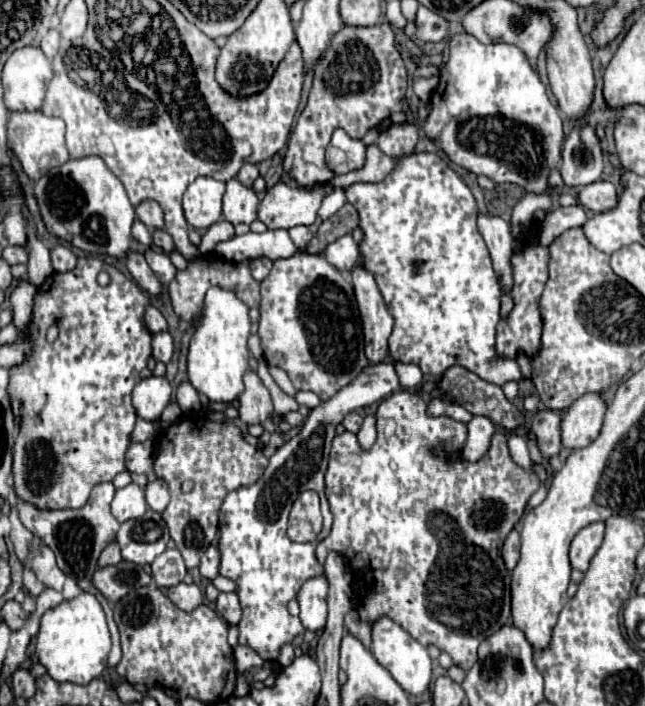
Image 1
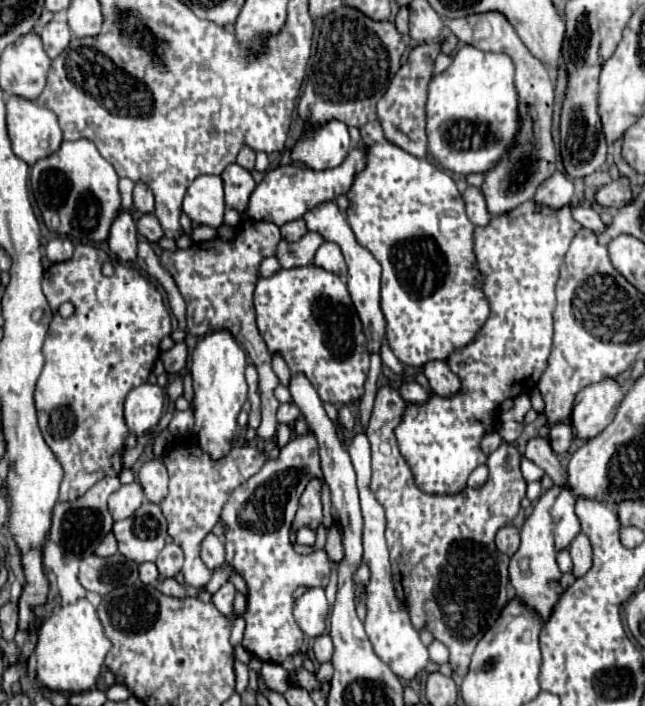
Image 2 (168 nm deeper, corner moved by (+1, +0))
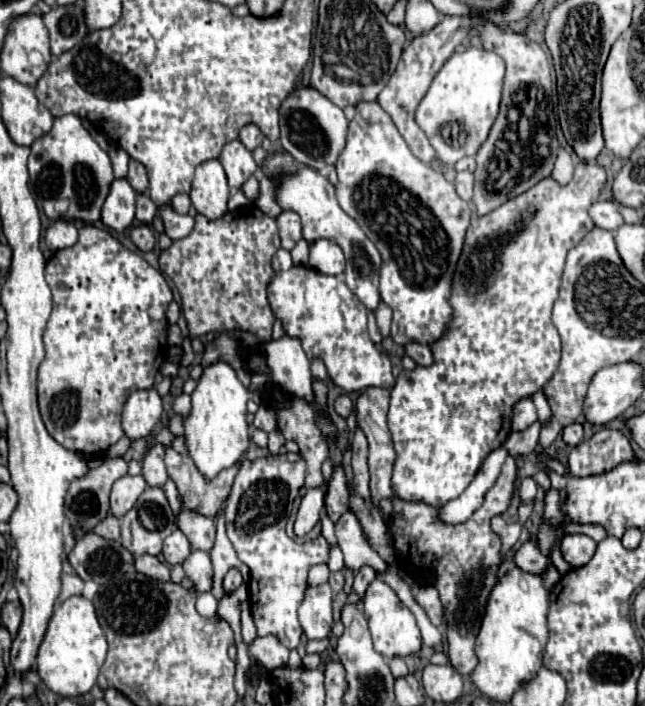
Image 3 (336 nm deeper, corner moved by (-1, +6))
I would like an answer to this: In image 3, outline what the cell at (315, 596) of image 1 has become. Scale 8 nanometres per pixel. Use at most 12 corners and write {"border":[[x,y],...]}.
{"border":[[306,590],[298,620],[308,640],[330,636],[332,590]]}

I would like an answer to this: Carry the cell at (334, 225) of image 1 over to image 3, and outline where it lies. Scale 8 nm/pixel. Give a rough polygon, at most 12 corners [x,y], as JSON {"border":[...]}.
{"border":[[300,240],[292,250],[292,260],[296,266],[308,264],[306,240]]}

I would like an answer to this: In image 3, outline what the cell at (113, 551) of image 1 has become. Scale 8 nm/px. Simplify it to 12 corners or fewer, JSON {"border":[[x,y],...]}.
{"border":[[108,514],[94,532],[120,540],[120,520]]}

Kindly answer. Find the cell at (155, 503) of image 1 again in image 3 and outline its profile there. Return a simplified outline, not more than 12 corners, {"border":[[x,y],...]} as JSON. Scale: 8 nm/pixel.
{"border":[[154,444],[142,460],[148,486],[164,486],[164,444]]}

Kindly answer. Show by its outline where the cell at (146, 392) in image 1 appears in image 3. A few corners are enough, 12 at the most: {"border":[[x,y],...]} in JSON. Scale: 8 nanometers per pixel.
{"border":[[154,388],[130,394],[122,430],[146,438],[162,416]]}

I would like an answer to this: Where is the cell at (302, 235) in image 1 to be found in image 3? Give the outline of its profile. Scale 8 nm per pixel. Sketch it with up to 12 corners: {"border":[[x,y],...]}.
{"border":[[294,212],[276,218],[280,248],[292,250],[302,238],[300,218]]}

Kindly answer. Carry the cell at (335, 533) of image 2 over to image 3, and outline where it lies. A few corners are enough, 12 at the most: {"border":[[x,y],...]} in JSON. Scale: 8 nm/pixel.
{"border":[[342,464],[328,480],[326,510],[336,522],[348,510],[348,480]]}

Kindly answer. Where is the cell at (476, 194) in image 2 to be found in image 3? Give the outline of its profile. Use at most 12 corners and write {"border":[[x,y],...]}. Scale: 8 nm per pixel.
{"border":[[456,172],[456,192],[472,198],[472,172]]}

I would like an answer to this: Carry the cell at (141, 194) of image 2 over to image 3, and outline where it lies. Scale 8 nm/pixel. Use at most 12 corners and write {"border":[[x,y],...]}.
{"border":[[128,162],[128,182],[136,192],[148,188],[146,168]]}

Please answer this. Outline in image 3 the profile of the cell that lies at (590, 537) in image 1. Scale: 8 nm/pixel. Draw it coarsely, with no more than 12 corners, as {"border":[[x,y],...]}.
{"border":[[566,534],[560,552],[572,568],[594,556],[596,542],[586,534]]}

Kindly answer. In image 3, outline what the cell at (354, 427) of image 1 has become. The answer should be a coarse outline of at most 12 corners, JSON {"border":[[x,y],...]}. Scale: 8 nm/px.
{"border":[[346,394],[338,396],[334,402],[342,418],[348,418],[354,410],[354,404]]}

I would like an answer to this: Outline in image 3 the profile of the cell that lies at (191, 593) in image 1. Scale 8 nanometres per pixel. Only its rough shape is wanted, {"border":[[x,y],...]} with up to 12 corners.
{"border":[[150,554],[134,558],[134,568],[154,580],[168,582],[168,564]]}

